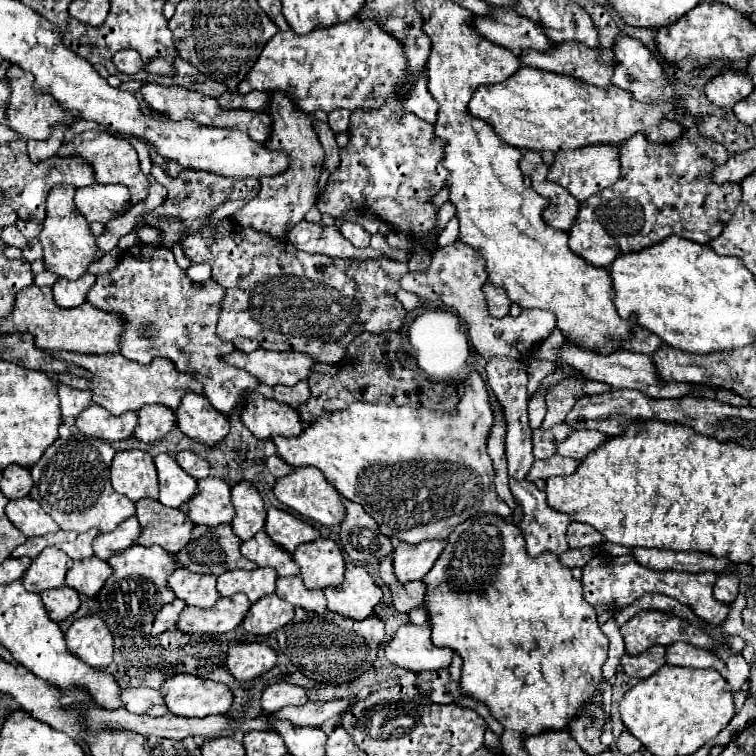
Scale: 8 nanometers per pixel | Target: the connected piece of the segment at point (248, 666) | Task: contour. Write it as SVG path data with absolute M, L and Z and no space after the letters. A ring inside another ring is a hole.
M238 643L230 647L226 665L238 681L252 681L276 665L276 653L266 643Z

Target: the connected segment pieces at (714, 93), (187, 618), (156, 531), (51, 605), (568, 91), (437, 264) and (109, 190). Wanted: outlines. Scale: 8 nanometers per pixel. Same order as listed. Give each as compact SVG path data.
M726 71L708 83L704 93L712 103L722 105L722 109L732 109L738 101L748 97L752 89L754 85L746 75L736 71Z
M236 593L230 599L220 597L212 609L187 606L177 623L184 633L226 633L236 627L236 615L244 615L244 603L250 603L244 593Z
M140 499L136 503L136 517L142 525L138 545L160 545L166 553L176 557L192 537L194 523L182 509L160 505L156 499Z
M58 587L58 589L46 589L40 593L46 613L52 621L64 621L80 607L80 595L72 587Z
M520 67L504 83L478 87L468 103L468 111L474 117L484 119L488 125L492 125L496 135L502 141L506 141L514 147L532 149L532 151L560 153L564 149L582 149L582 147L602 145L602 143L620 149L624 145L624 141L628 141L636 133L644 133L644 137L652 145L654 143L672 145L684 135L684 129L680 129L680 125L676 125L676 121L668 117L672 113L670 103L644 105L640 101L632 101L632 93L628 93L620 87L614 87L614 85L596 87L596 85L588 85L584 81L576 81L574 77L556 75L550 71L540 71L540 69L530 69L530 67Z
M456 241L452 247L436 249L432 255L432 265L424 273L406 273L400 279L400 287L418 295L418 299L426 301L428 305L442 307L454 311L466 325L470 343L474 345L476 353L480 353L486 361L498 355L514 357L518 361L530 359L530 349L536 343L542 343L556 327L556 317L552 313L544 313L542 309L524 309L518 317L506 315L504 319L494 319L488 315L488 307L482 295L482 285L486 283L484 273L484 259L470 249L468 245Z
M88 185L82 189L76 189L76 209L90 221L108 223L118 217L120 211L124 211L132 197L124 185Z

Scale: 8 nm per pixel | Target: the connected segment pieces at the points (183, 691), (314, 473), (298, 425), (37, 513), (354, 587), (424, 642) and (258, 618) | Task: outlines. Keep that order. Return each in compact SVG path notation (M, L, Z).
M174 675L162 683L166 707L180 717L206 717L228 713L234 695L224 683L194 675Z
M300 467L300 469L292 469L290 475L284 475L282 479L276 481L274 487L274 495L278 501L282 501L284 505L288 505L290 509L294 509L296 513L318 521L326 527L330 525L338 525L344 519L344 505L340 501L340 493L322 477L322 473L316 467Z
M248 393L248 403L242 409L242 423L258 437L272 439L274 435L292 437L304 431L304 423L294 407L266 399L260 393Z
M28 497L10 501L6 505L6 515L14 523L14 527L18 527L26 537L38 537L60 531L56 521L52 521L48 513L44 513L44 509Z
M362 567L348 569L344 583L340 587L326 587L324 593L330 611L352 617L356 621L370 617L374 613L374 607L382 601L382 589Z
M402 625L394 639L384 647L386 659L406 671L440 671L448 669L454 657L454 651L448 647L436 647L430 641L428 625Z
M266 595L250 607L246 619L242 621L242 627L254 635L268 635L288 625L292 617L294 607L288 605L288 601L276 595Z

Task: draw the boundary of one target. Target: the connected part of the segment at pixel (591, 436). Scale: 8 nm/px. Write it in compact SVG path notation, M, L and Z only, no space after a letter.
M578 429L572 433L572 437L568 437L566 441L562 441L558 445L556 453L582 461L582 457L588 457L588 453L596 451L604 441L608 441L608 435L604 435L600 431L586 431L586 429L580 431Z

